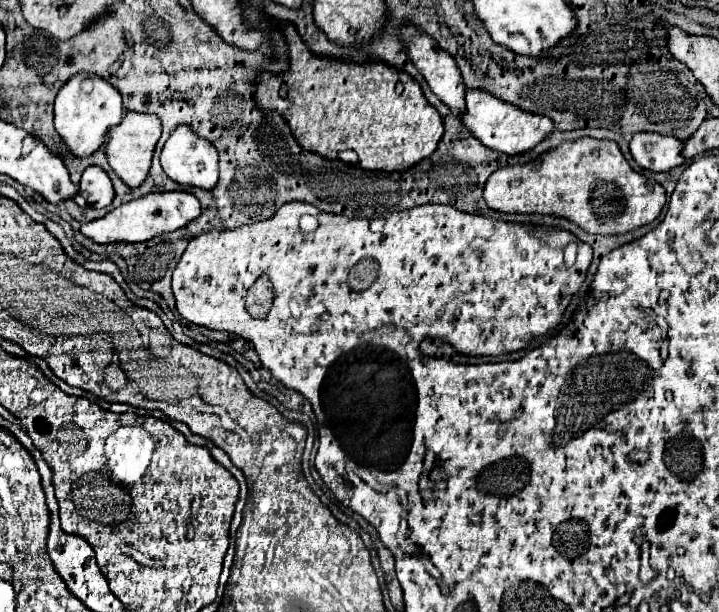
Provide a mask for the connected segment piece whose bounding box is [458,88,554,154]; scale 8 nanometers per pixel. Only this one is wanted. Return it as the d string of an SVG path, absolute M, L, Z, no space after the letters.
M480 88L466 90L466 108L458 114L458 118L480 142L484 142L484 146L488 146L496 152L504 152L504 154L526 152L526 150L534 148L540 140L544 140L554 130L554 124L546 116L526 112Z

